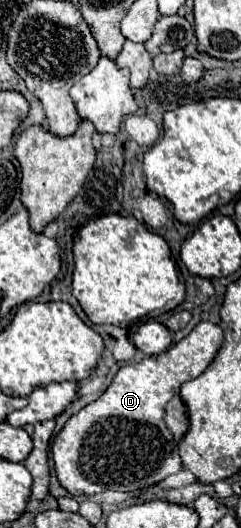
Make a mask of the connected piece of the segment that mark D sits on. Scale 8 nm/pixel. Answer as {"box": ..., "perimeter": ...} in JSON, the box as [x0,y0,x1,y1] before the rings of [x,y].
{"box":[52,322,224,496],"perimeter":[[[200,322],[186,338],[182,338],[178,344],[170,346],[166,352],[158,356],[144,358],[138,364],[128,364],[122,366],[112,384],[106,388],[106,392],[84,406],[78,414],[74,414],[60,434],[54,438],[52,444],[52,460],[54,460],[54,470],[60,480],[60,484],[76,496],[76,492],[94,496],[106,490],[138,490],[152,486],[170,474],[176,474],[182,470],[182,460],[176,450],[176,444],[186,436],[190,430],[190,418],[188,418],[188,406],[180,396],[180,386],[188,380],[194,380],[200,376],[208,364],[214,360],[216,352],[220,350],[224,340],[222,328],[212,324],[212,322]]]}

